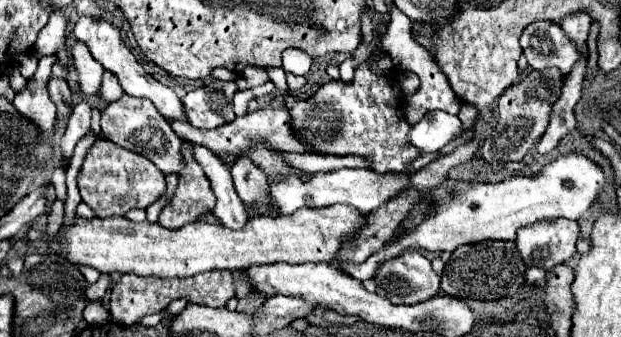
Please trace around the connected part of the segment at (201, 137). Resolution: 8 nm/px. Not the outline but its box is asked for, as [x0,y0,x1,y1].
[169,108,305,156]

